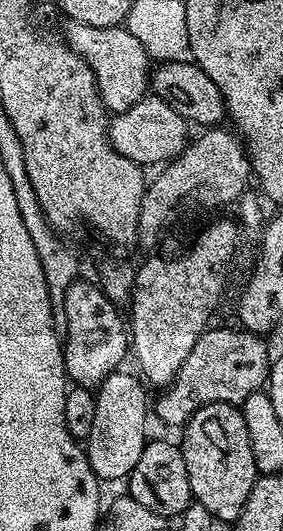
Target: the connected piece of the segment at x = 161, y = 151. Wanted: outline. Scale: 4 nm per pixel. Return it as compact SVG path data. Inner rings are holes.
M148 95L133 103L129 111L114 114L110 118L107 134L112 147L121 151L125 159L141 167L148 167L147 165L163 167L175 157L182 155L188 146L187 129L189 130L188 122L184 121L181 115L177 115L177 111L169 107L169 103L165 103L160 97Z

